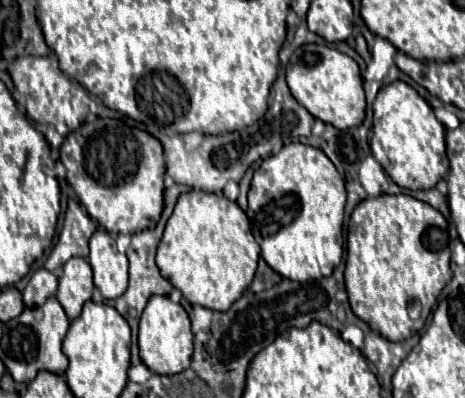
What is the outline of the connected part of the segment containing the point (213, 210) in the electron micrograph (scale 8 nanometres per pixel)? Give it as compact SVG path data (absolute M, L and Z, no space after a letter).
M193 189L179 195L173 215L165 225L157 249L157 267L191 305L225 311L251 285L259 253L261 249L251 235L249 219L237 203Z

